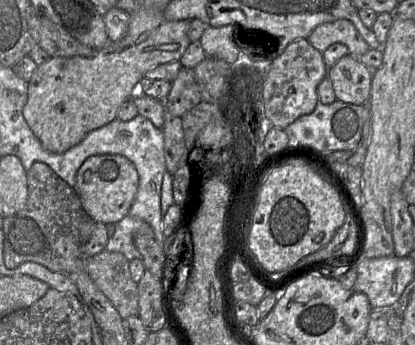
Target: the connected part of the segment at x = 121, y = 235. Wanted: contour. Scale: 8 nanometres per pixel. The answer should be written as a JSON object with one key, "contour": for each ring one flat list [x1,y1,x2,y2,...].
{"contour":[[130,215,117,222,115,224,115,230,106,244,105,251,119,252,128,261,134,259,142,260,142,255,134,244,135,233,142,224,143,220]]}

